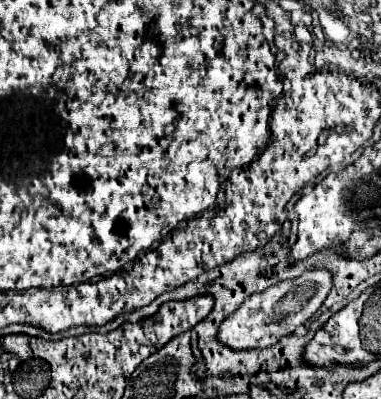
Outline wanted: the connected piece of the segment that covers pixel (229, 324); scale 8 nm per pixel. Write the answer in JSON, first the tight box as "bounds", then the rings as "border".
{"bounds":[218,269,332,349],"border":[[[308,269],[300,277],[270,285],[262,293],[250,295],[236,313],[232,313],[218,331],[218,339],[228,347],[238,349],[254,349],[254,347],[270,347],[280,341],[280,337],[294,333],[300,325],[304,325],[324,303],[326,295],[332,289],[332,273],[322,269]]]}

